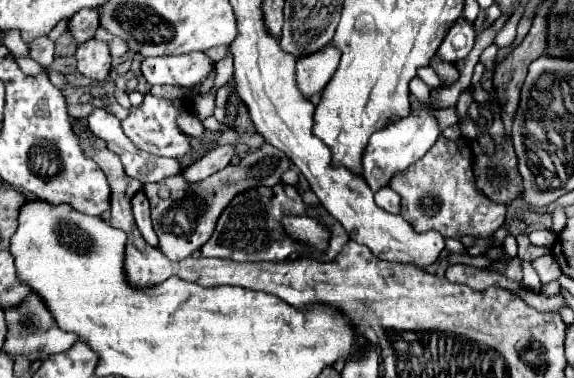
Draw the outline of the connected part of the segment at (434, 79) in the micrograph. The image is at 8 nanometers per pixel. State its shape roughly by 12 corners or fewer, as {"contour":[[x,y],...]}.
{"contour":[[431,66],[419,68],[419,78],[429,90],[443,88],[443,80]]}

